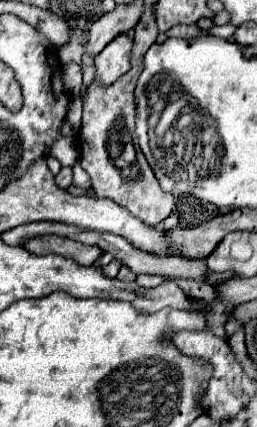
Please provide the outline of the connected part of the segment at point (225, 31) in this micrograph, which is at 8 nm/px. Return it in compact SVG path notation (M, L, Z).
M228 23L222 26L214 26L211 30L204 31L204 35L213 35L227 39L234 34L236 29L236 26L231 23Z

